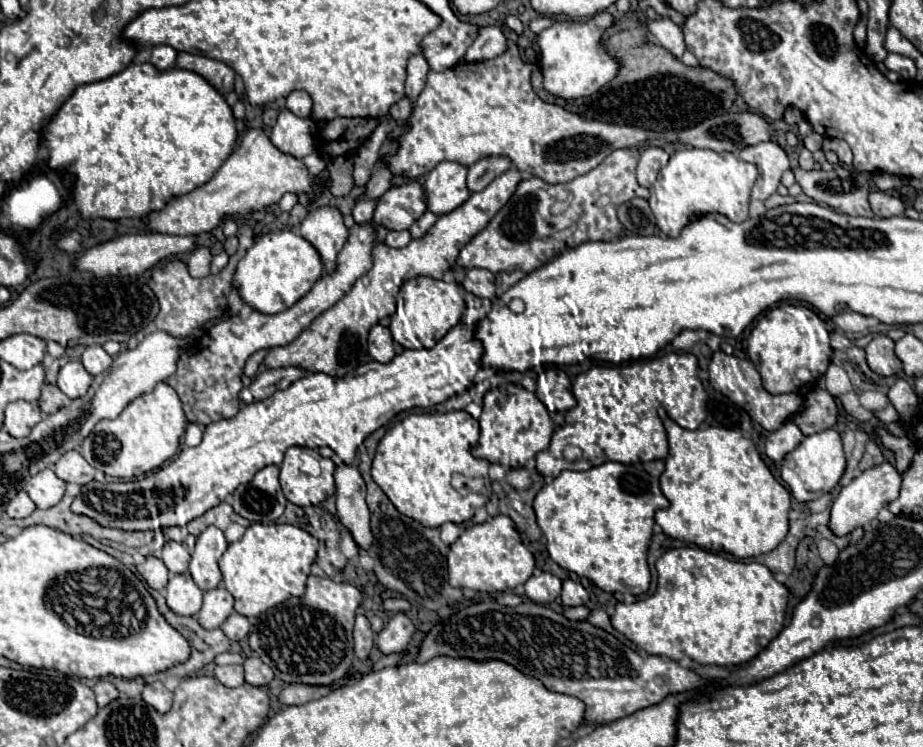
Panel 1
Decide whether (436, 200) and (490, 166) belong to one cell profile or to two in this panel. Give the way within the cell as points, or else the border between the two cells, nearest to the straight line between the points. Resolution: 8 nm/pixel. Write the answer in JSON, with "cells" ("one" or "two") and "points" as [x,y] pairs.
{"cells":"two","points":[[468,168],[466,182],[467,187],[469,188],[469,191],[472,194]]}

